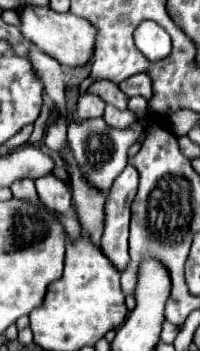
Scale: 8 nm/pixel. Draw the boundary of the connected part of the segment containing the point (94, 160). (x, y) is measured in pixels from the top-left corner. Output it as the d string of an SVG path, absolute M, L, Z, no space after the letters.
M95 118L95 120L85 120L81 124L71 122L67 130L67 140L73 150L73 156L77 158L81 174L85 174L85 178L89 178L89 182L93 182L97 190L109 190L113 180L121 174L121 170L127 164L127 150L137 142L143 130L145 128L141 122L135 122L133 126L129 126L129 130L115 130L107 126L103 118Z

